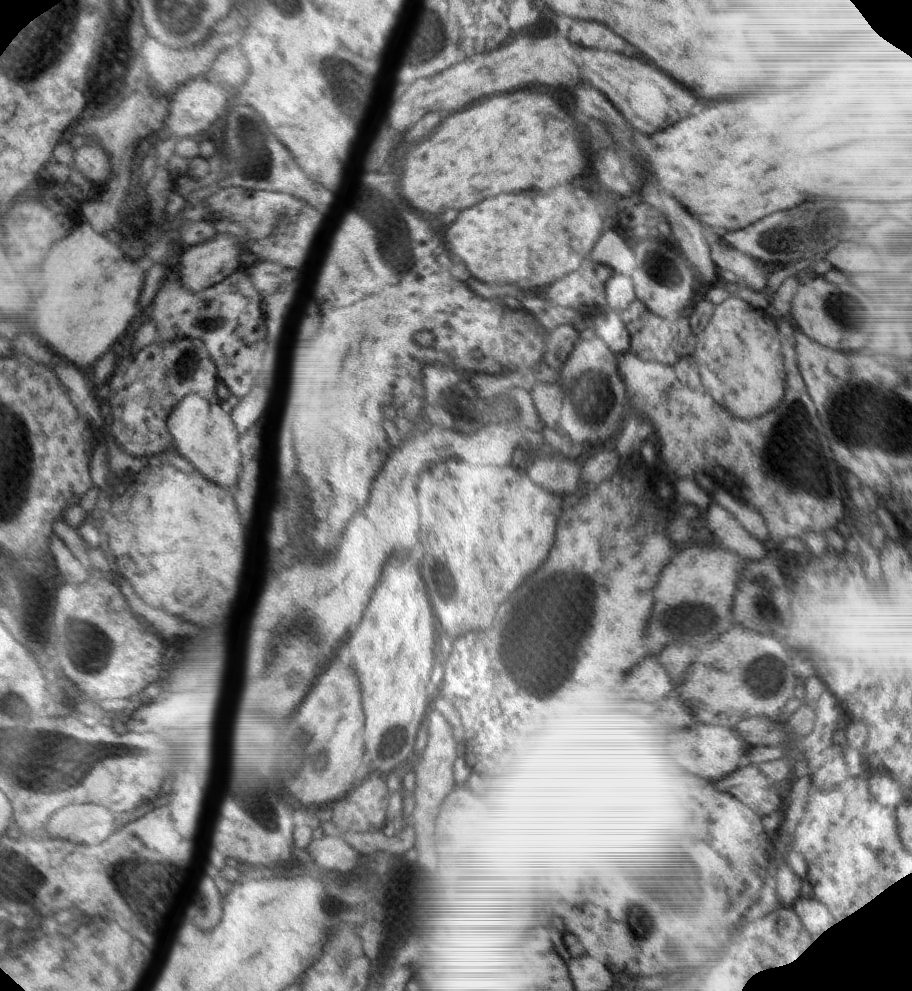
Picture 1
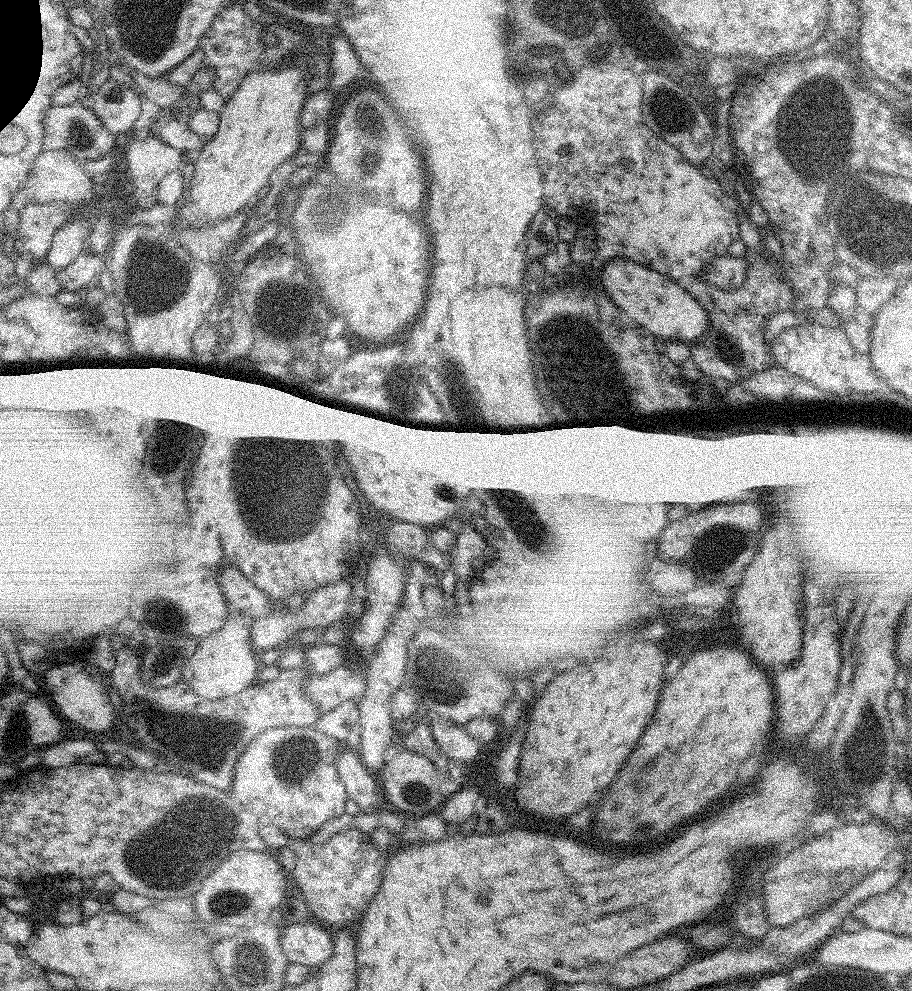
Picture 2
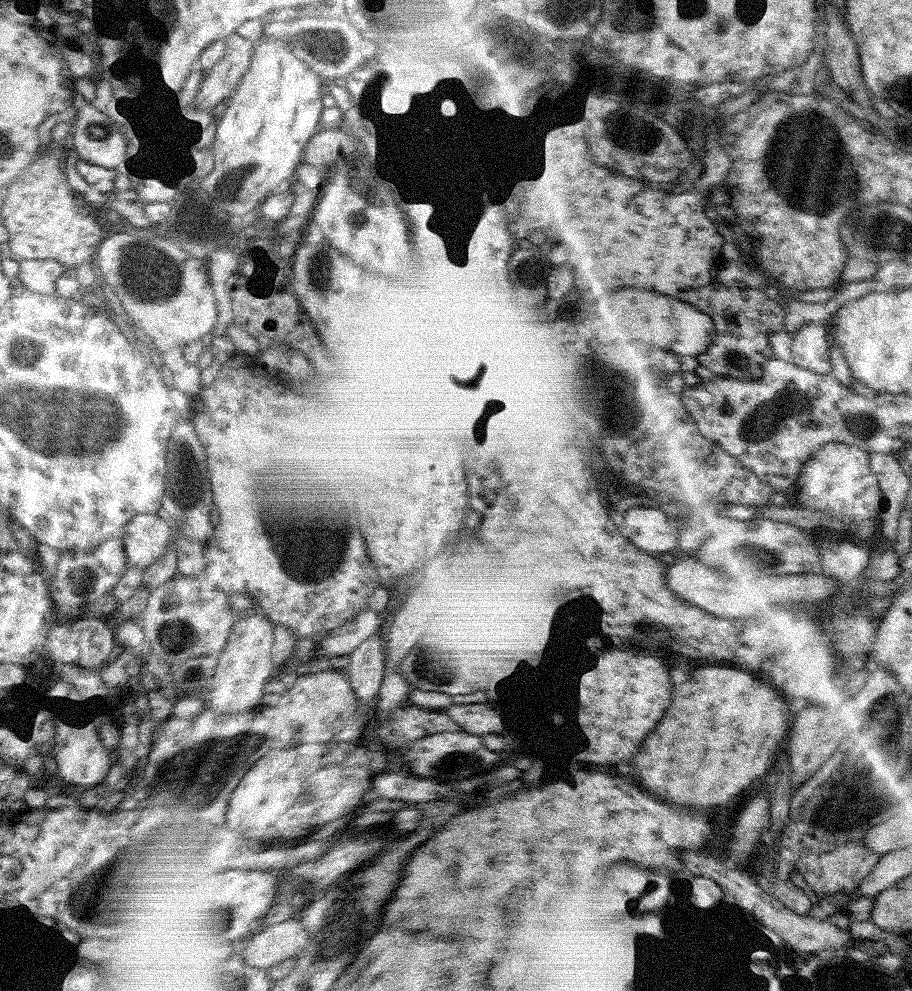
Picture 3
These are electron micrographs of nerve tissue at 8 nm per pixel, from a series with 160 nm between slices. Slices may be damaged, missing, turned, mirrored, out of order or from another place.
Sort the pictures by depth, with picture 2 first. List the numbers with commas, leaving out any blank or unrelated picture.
2, 3, 1

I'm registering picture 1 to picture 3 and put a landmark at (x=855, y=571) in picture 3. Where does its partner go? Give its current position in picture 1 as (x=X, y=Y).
(x=300, y=195)

